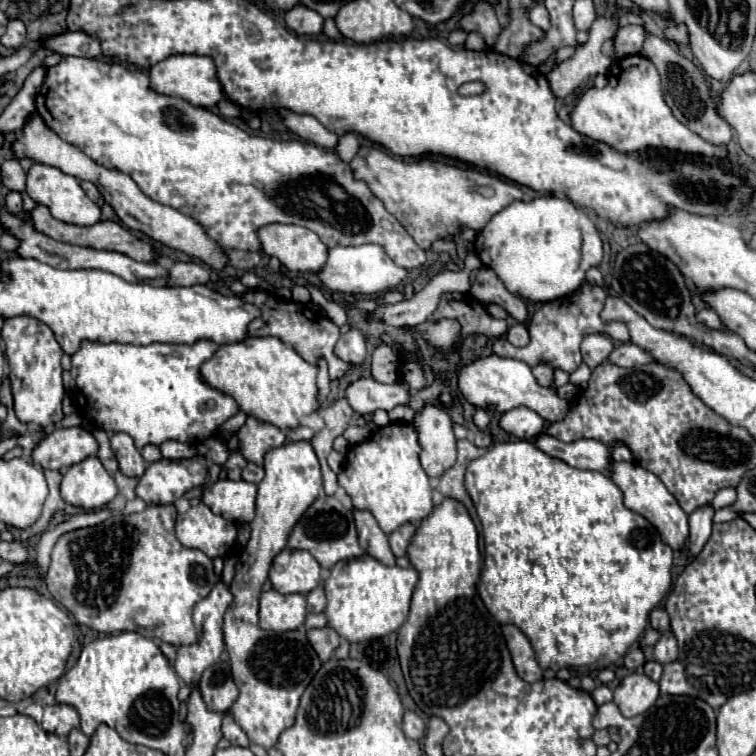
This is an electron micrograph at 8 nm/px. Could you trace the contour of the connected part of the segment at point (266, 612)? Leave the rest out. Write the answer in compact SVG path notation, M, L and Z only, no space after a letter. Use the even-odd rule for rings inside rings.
M277 590L259 596L259 626L271 632L297 630L305 622L307 602L303 594L279 594Z

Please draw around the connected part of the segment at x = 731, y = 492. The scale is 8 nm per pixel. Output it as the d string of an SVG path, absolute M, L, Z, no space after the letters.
M723 488L723 490L719 490L719 492L715 494L711 506L713 506L715 510L719 510L719 508L725 508L725 506L731 506L731 504L735 502L735 498L737 498L735 488Z

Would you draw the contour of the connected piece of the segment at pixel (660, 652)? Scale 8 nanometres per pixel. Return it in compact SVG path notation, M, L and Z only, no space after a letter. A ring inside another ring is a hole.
M665 632L659 642L655 644L655 650L653 650L653 656L659 664L669 664L677 658L677 640L673 636L673 632Z

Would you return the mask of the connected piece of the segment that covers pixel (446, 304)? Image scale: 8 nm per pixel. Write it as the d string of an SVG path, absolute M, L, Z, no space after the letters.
M447 292L441 296L437 310L431 316L435 322L443 318L453 318L461 324L461 336L485 334L489 338L499 338L507 332L507 322L493 318L485 306L475 300L469 292Z

